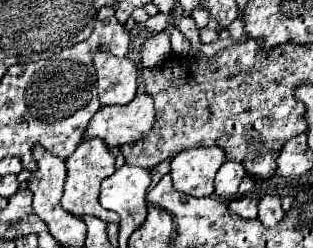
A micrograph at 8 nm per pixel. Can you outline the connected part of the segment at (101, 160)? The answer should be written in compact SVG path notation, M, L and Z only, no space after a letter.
M88 139L82 141L74 155L70 155L70 159L66 159L66 167L68 167L68 177L66 177L66 187L64 187L64 197L62 197L62 207L72 213L74 217L82 217L82 215L92 215L98 217L106 223L120 223L118 215L114 215L112 211L106 211L100 201L100 183L112 175L116 171L114 167L114 153L106 151L106 145L100 139Z

